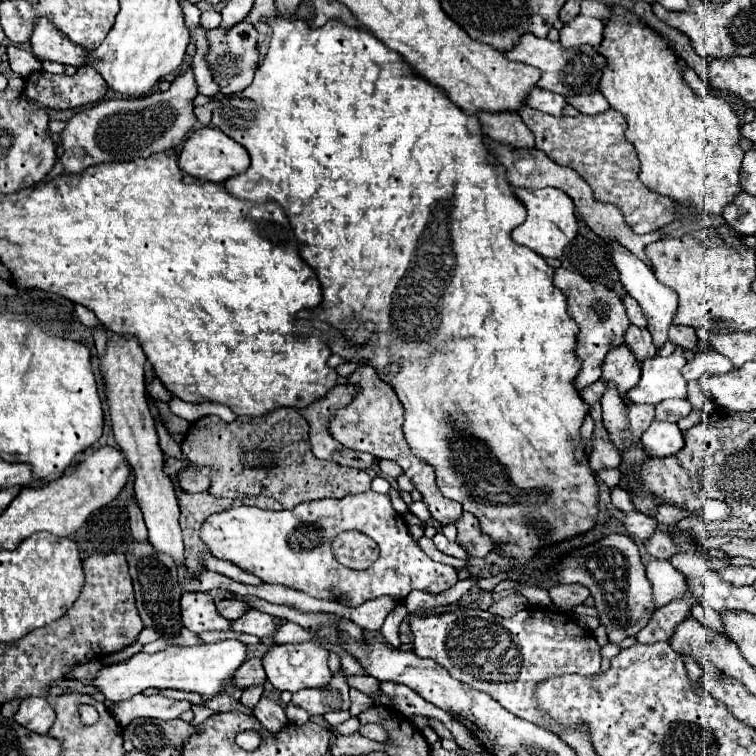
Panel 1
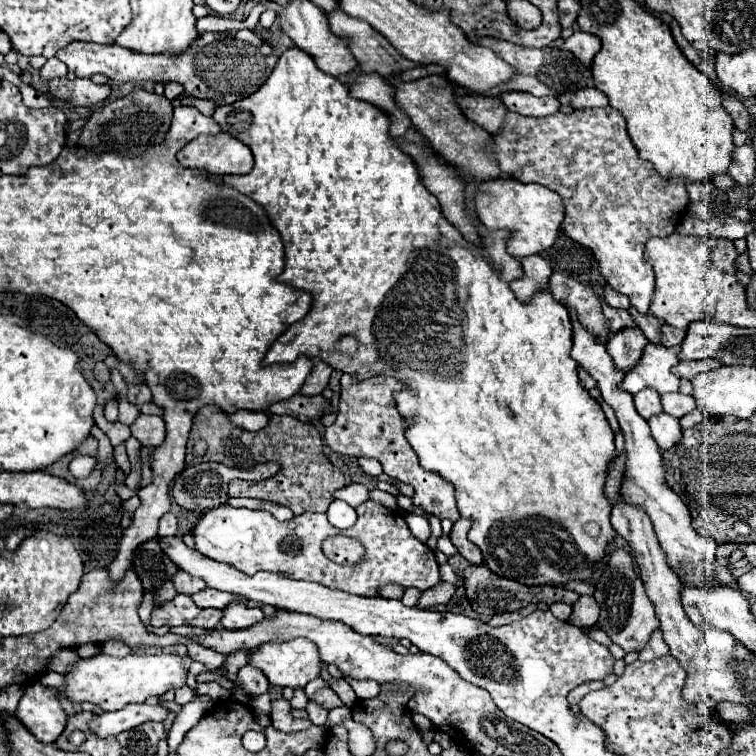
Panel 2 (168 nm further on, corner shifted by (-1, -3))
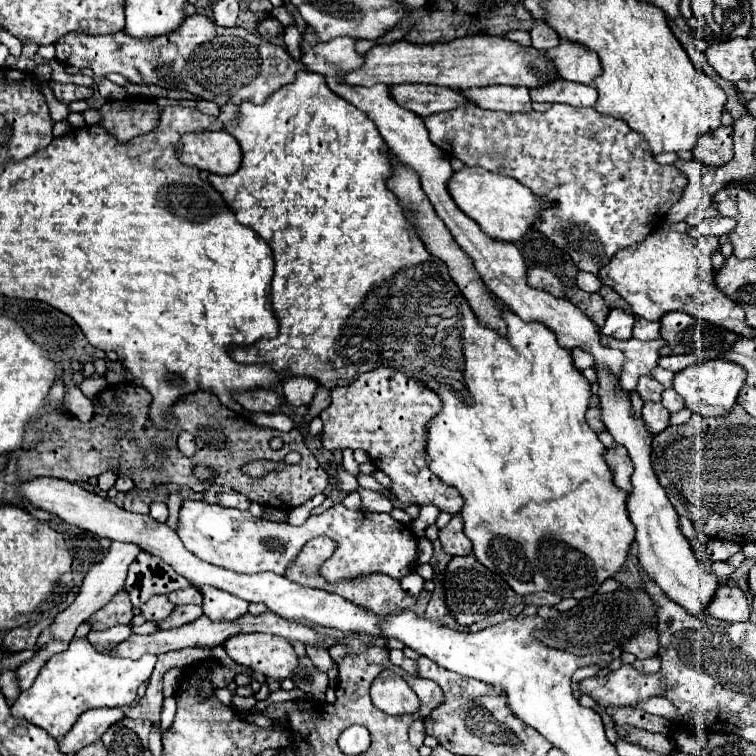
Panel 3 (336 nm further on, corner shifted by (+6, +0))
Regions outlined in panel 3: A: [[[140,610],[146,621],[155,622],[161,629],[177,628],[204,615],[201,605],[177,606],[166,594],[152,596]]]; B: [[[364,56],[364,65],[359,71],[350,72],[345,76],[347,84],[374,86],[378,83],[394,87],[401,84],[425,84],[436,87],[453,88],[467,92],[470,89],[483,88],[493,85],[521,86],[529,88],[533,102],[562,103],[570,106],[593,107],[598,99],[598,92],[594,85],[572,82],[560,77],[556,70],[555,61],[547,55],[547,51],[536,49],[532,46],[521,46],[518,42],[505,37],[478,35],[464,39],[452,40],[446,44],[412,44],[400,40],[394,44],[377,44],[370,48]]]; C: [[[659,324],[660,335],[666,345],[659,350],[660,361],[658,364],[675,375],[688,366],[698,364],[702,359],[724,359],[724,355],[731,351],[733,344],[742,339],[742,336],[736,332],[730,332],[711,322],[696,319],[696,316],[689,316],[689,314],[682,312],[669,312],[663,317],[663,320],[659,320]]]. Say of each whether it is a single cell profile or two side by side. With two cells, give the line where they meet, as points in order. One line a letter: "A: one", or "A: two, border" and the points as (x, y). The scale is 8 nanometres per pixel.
A: two, border (176, 605), (165, 620), (156, 623)
B: two, border (560, 78), (544, 84), (529, 90)
C: two, border (660, 357), (670, 354), (693, 353), (700, 359)

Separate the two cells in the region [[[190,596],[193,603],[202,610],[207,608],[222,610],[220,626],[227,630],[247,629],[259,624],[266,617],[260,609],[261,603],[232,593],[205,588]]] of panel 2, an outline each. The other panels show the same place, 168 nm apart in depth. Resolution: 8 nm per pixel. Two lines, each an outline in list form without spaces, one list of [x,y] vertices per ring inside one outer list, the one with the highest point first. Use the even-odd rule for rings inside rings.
[[[205,588],[194,595],[190,595],[191,599],[193,599],[193,603],[200,607],[200,609],[207,608],[215,608],[223,610],[225,607],[230,606],[232,602],[243,602],[248,607],[260,607],[261,603],[257,603],[256,601],[250,601],[250,599],[246,599],[246,597],[242,597],[239,595],[232,595],[232,593],[227,593],[223,591],[219,591],[216,589]]]
[[[232,602],[222,610],[220,626],[227,630],[247,629],[266,617],[260,607],[248,607],[243,602]]]

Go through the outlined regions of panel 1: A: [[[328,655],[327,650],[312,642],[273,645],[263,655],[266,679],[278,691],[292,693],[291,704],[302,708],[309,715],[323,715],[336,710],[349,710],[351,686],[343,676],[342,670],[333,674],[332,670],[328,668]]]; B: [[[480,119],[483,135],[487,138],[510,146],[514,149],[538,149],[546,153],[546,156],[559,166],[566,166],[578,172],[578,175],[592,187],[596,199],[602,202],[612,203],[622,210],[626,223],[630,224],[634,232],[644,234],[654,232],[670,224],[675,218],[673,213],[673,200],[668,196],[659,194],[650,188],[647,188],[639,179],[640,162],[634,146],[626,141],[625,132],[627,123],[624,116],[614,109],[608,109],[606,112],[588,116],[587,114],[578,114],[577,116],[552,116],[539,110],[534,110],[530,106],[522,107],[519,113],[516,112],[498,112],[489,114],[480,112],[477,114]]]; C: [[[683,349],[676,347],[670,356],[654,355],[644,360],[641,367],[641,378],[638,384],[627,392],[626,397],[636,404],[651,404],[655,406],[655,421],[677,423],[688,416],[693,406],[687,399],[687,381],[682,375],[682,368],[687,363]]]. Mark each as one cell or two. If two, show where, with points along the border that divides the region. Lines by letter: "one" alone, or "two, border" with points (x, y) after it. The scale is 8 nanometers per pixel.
A: two, border (333, 674), (326, 687), (302, 688), (292, 693)
B: two, border (519, 112), (519, 117), (534, 136), (535, 148)
C: two, border (686, 399), (666, 398), (655, 407)

